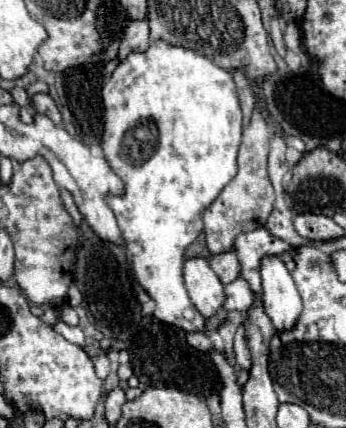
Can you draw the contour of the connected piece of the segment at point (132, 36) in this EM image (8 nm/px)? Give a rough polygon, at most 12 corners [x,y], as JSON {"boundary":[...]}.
{"boundary":[[131,20],[119,58],[149,48],[149,20]]}

